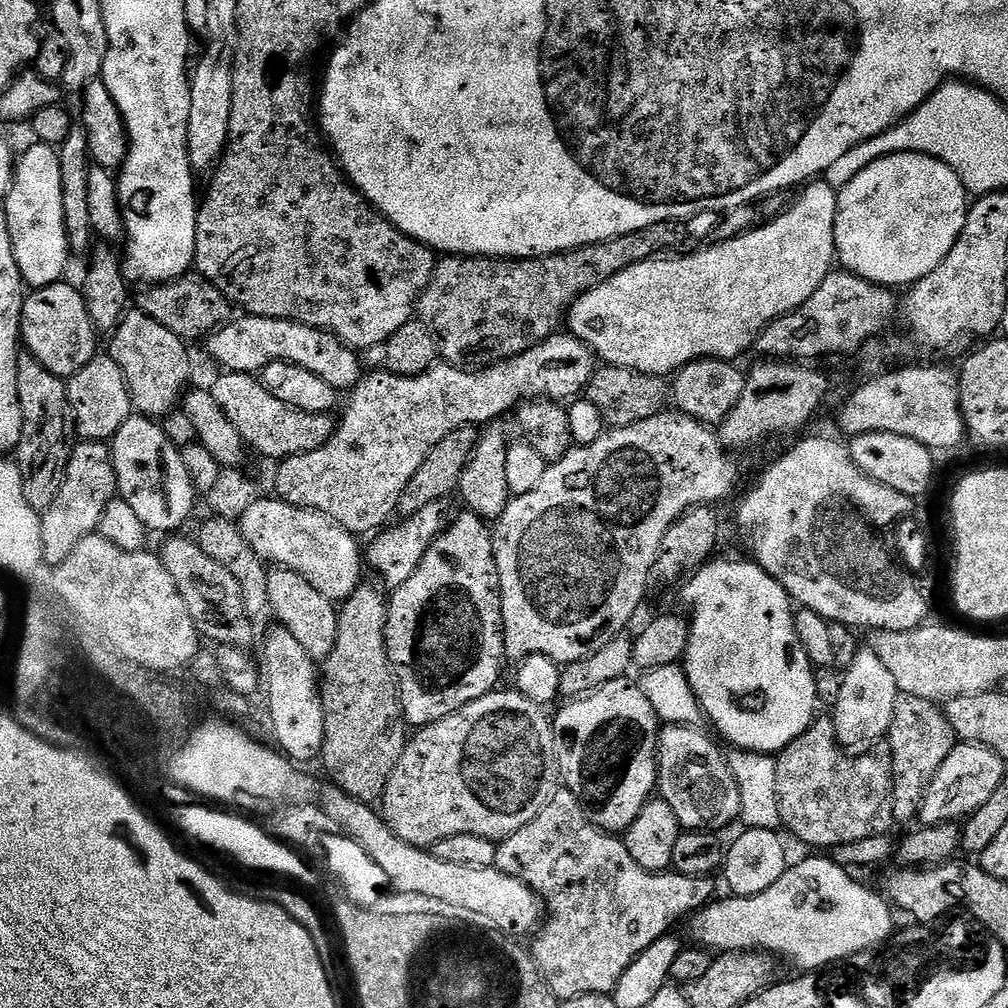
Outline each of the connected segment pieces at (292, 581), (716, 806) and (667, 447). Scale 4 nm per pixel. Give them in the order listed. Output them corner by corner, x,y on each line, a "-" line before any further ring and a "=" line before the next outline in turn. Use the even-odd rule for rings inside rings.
273,567
268,573
266,587
270,590
268,606
271,615
276,615
275,623
294,634
295,640
312,660
315,662
327,660
338,638
337,605
322,598
322,594
318,594
318,590
314,590
314,586
310,586
310,582
302,578
302,574
294,574
294,570
289,568
=
686,724
661,727
656,743
658,796
670,802
681,829
719,833
720,828
727,824
735,825
739,821
740,787
728,764
728,756
720,753
721,745
702,729
700,726
=
665,410
656,417
628,425
625,428
612,428
598,438
598,442
573,446
560,460
549,463
542,474
542,480
529,493
513,496
508,501
506,510
501,514
492,533
494,558
498,566
500,579
500,605
502,606
502,622
504,623
504,655
509,661
519,662
527,656
545,656
561,666
570,662
578,662
582,658
590,658
590,654
598,654
610,638
621,635
624,628
636,616
644,595
650,589
652,567
660,553
662,538
666,538
666,530
674,526
674,522
684,512
697,506
716,506
719,500
730,495
740,480
740,468
731,451
720,443
720,437
709,425
685,416
679,410

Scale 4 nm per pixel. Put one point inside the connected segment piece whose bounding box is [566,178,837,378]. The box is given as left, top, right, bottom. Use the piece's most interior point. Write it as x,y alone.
656,317

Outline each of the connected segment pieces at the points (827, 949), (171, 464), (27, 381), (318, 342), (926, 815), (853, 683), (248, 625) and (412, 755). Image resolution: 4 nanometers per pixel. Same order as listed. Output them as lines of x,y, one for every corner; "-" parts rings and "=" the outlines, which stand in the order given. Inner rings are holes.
812,854
809,860
800,860
797,864
795,861
784,871
782,878
778,878
778,882
770,886
770,890
753,896
717,899
701,908
690,920
692,936
696,939
693,941
720,954
757,951
776,958
781,956
782,959
789,960
794,967
801,968
799,971
804,974
815,973
815,968
824,970
835,966
859,952
879,949
893,935
893,909
879,891
871,892
866,885
852,880
851,874
853,875
847,867
837,864
824,854
=
133,414
130,419
121,426
118,434
110,441
112,450
112,465
116,471
116,487
119,499
130,502
132,509
138,513
138,518
153,533
164,532
172,534
180,528
192,516
192,511
196,508
198,493
186,466
182,463
180,449
176,448
170,438
166,438
163,427
155,419
139,414
=
24,354
17,362
18,398
21,399
21,440
14,451
14,462
22,474
22,494
37,514
44,513
58,498
62,482
66,478
66,466
74,447
76,416
72,413
68,385
61,377
50,374
42,362
=
240,314
211,333
206,343
209,354
221,364
221,369
230,372
259,374
266,366
281,360
318,374
322,382
330,382
338,390
351,390
362,379
360,360
356,357
359,355
353,349
347,348
332,332
323,332
302,322
=
958,742
950,754
946,754
946,762
938,766
938,774
930,782
926,794
920,803
919,823
924,826
935,826
949,822
960,822
972,816
978,806
990,799
994,790
1006,779
1006,762
994,750
981,744
965,744
=
861,650
843,676
844,681
836,692
836,705
830,713
832,724
836,727
836,741
845,750
864,750
867,744
875,740
883,741
887,737
890,722
894,718
898,689
882,658
878,658
878,654
871,650
=
172,534
161,548
158,548
160,561
170,570
170,578
174,578
174,586
178,586
178,594
182,594
182,602
186,602
186,610
190,610
190,618
194,618
194,626
205,641
213,640
213,645
229,644
235,648
251,649
252,639
256,632
252,629
253,617
246,614
246,606
242,602
242,586
234,579
234,574
226,570
210,554
200,549
195,539
187,540
184,534
=
500,691
487,692
454,714
419,729
409,739
378,801
384,820
402,842
425,850
450,834
478,834
478,838
499,842
534,822
542,806
558,791
560,767
554,754
550,716
521,692

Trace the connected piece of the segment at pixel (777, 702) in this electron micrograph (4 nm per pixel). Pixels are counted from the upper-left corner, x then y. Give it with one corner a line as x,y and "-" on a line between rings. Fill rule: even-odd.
713,559
711,562
705,564
703,568
696,569
687,583
679,589
679,591
681,590
681,598
696,611
693,616
690,616
688,648
684,651
682,667
688,676
692,693
696,695
696,700
700,703
701,713
706,717
706,720
709,720
709,722
716,727
717,733
715,732
715,735
719,737
725,745
727,745
726,743
733,744
731,747
741,752
778,754
783,748
790,746
790,742
794,742
794,738
798,738
803,734
804,731
811,726
814,717
817,715
815,676
817,673
814,671
814,665
810,662
810,658
806,654
806,650
802,646
802,642
796,633
794,604
787,590
785,590
766,569
760,567
759,564
753,562
751,559
748,560

